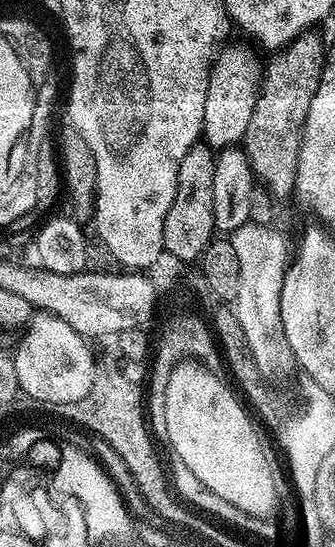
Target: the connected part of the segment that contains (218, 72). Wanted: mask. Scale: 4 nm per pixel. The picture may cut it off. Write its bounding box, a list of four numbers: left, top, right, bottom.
[201,43,263,149]

